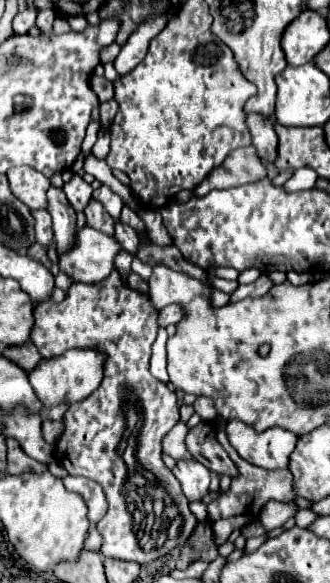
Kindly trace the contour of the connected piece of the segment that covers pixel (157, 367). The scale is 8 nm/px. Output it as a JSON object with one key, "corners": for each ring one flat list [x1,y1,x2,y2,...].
{"corners":[[160,328,158,332,158,338,152,346,152,360,150,360,150,372,160,380,160,382,168,382,167,372,167,351,166,342,168,340,168,334,164,328]]}

